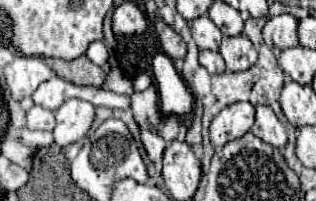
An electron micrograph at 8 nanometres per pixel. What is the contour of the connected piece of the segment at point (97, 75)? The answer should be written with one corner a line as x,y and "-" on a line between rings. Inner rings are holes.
85,55
83,59
75,59
71,63
67,61
51,61
53,71
75,85
91,85
91,87
103,87
105,83
105,71
97,65
93,65

